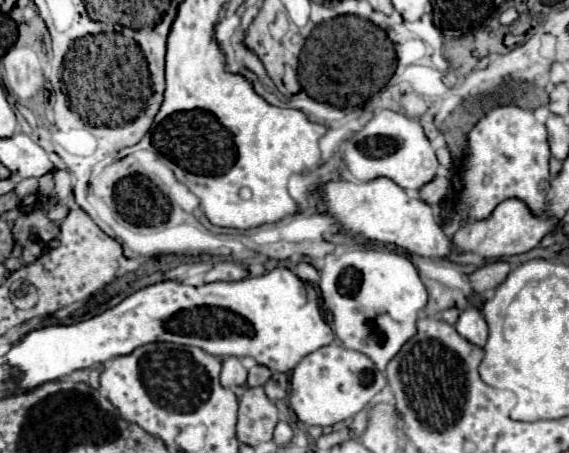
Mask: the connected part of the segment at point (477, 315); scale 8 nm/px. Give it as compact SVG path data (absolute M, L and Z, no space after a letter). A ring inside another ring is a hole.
M478 307L464 309L460 313L458 323L454 327L456 327L456 331L464 339L472 341L474 345L478 345L478 347L484 347L486 345L486 339L488 339L488 323L486 323L486 319L484 319L484 315L482 315L482 311Z

